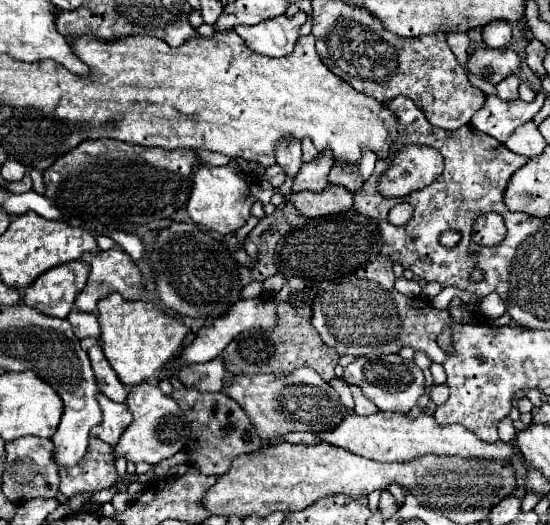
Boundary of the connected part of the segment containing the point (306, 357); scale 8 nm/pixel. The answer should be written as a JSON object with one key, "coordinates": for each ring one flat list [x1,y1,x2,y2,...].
{"coordinates":[[291,277,285,281,281,291,273,297,277,307,277,325,263,333,239,333,223,351,225,369,233,375,239,373,289,373,299,367,315,369,327,383,335,379,335,367,339,353,325,345,311,327,311,303,313,303,313,283,309,279]]}

